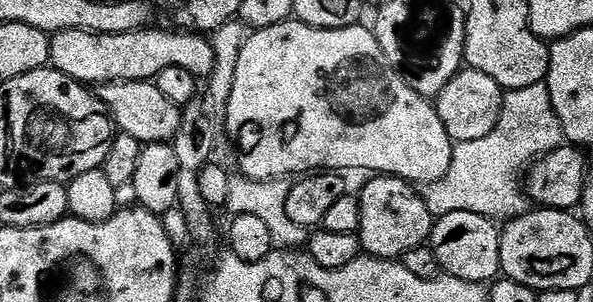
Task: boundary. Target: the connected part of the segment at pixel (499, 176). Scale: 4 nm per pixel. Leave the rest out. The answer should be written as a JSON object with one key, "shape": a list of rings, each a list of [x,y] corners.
{"shape":[[[545,82],[506,91],[496,129],[492,129],[488,137],[480,137],[480,141],[455,143],[448,173],[444,173],[440,181],[421,188],[422,200],[435,217],[448,213],[480,213],[485,219],[495,221],[515,219],[528,210],[524,176],[530,164],[563,143],[562,122],[554,112]]]}

